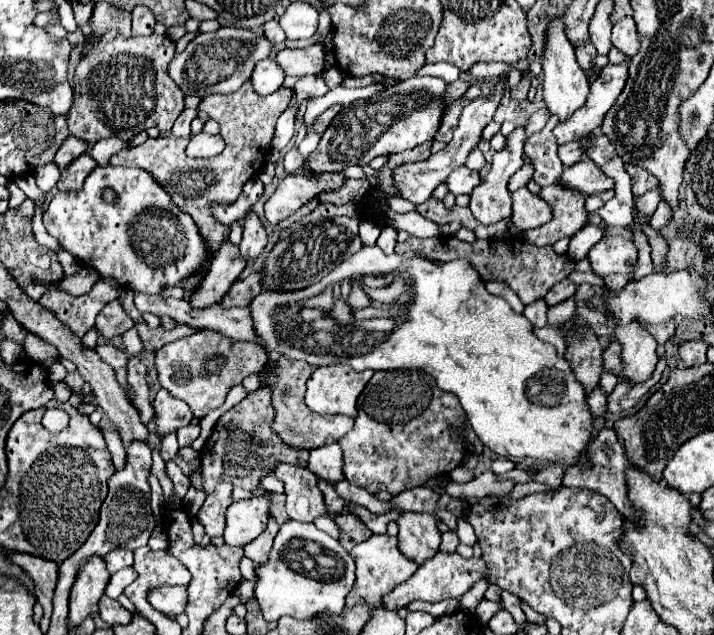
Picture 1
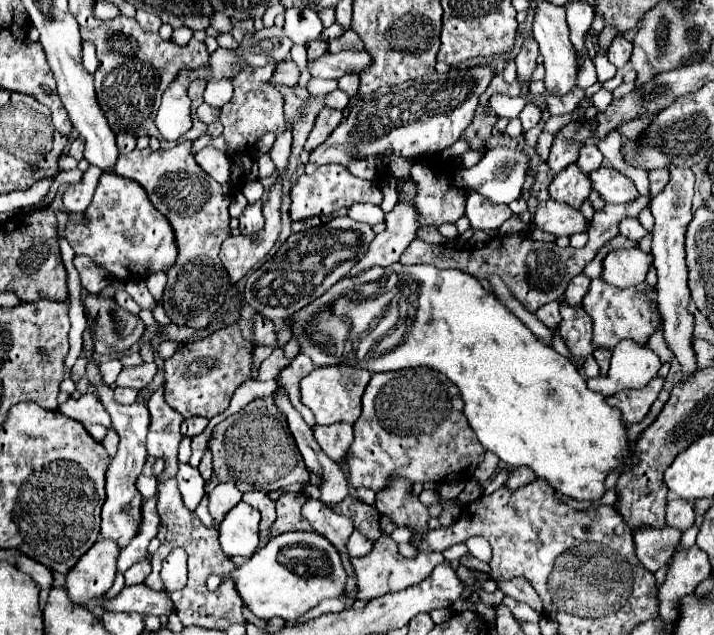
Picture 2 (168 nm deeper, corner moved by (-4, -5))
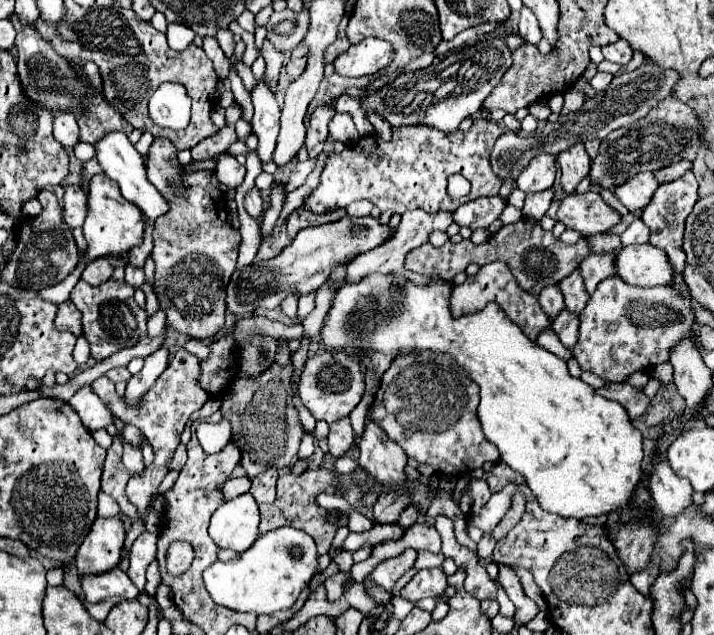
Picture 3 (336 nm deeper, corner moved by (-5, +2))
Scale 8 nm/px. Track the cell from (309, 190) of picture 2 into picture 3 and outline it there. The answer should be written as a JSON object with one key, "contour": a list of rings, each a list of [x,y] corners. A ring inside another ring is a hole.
{"contour":[[[475,120],[471,130],[467,132],[453,132],[453,134],[443,134],[435,128],[429,126],[405,126],[405,128],[393,128],[393,140],[383,142],[379,136],[367,136],[361,138],[359,144],[349,146],[341,154],[331,152],[325,168],[321,172],[321,184],[305,198],[303,208],[311,212],[331,212],[337,208],[345,208],[355,200],[371,200],[375,206],[379,206],[381,212],[391,210],[393,214],[403,214],[413,208],[423,208],[427,212],[437,212],[437,210],[457,210],[461,204],[481,198],[481,196],[497,196],[501,188],[501,180],[491,172],[489,166],[489,154],[493,150],[495,140],[503,134],[503,130],[491,122],[491,120]],[[451,174],[463,174],[471,182],[471,192],[459,200],[451,198],[447,194],[447,178]]]}

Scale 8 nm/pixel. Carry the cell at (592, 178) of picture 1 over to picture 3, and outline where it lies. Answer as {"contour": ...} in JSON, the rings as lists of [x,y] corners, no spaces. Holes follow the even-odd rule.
{"contour":[[[639,172],[635,178],[623,182],[623,186],[615,186],[613,192],[629,212],[635,212],[643,210],[649,204],[657,186],[659,182],[651,172]]]}

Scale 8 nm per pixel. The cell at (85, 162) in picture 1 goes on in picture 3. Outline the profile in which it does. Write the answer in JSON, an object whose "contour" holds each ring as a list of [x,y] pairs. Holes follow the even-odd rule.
{"contour":[[[69,186],[65,190],[65,196],[63,196],[63,220],[71,228],[83,226],[83,220],[87,216],[85,214],[85,210],[87,210],[85,204],[87,204],[87,196],[79,186]]]}

